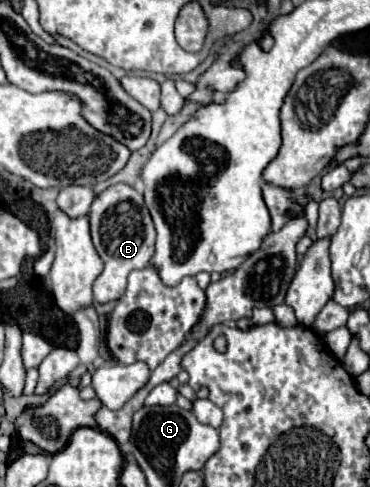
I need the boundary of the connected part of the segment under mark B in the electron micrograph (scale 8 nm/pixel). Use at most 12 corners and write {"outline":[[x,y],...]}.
{"outline":[[129,184],[99,192],[91,238],[105,270],[95,302],[119,300],[149,266],[155,228]]}

